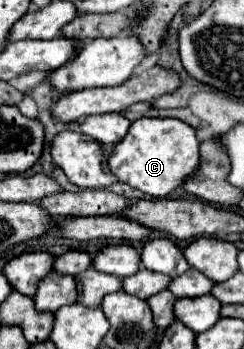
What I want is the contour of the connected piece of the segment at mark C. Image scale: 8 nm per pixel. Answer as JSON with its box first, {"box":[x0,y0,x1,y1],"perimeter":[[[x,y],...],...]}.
{"box":[107,117,199,197],"perimeter":[[[141,117],[133,121],[127,135],[113,145],[107,163],[119,183],[151,197],[167,197],[173,189],[181,187],[183,179],[199,169],[199,141],[195,129],[179,119]]]}

